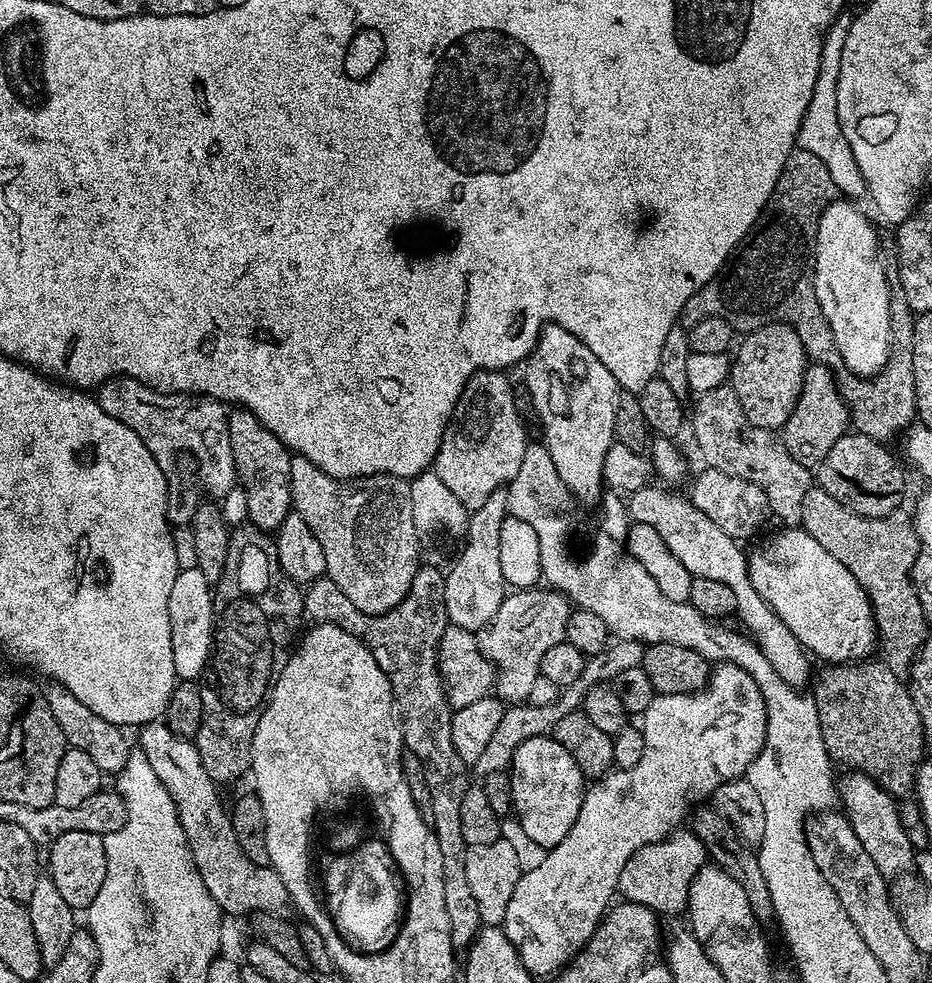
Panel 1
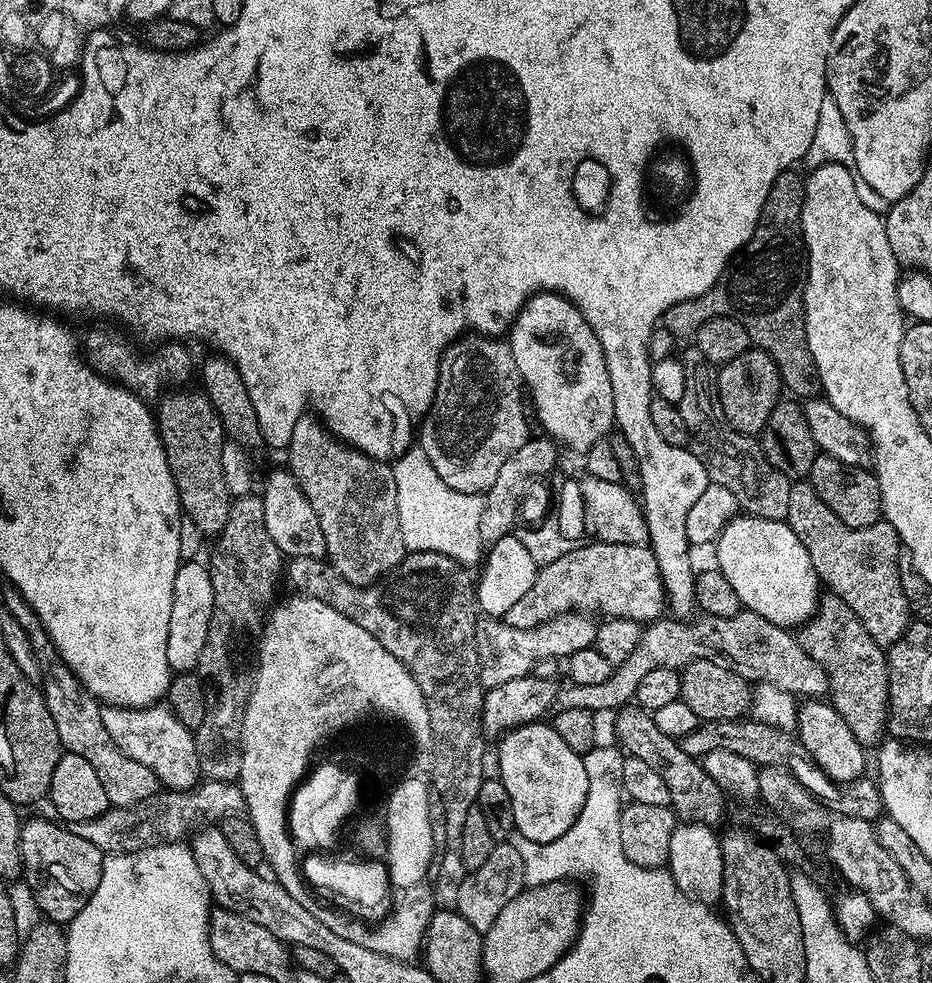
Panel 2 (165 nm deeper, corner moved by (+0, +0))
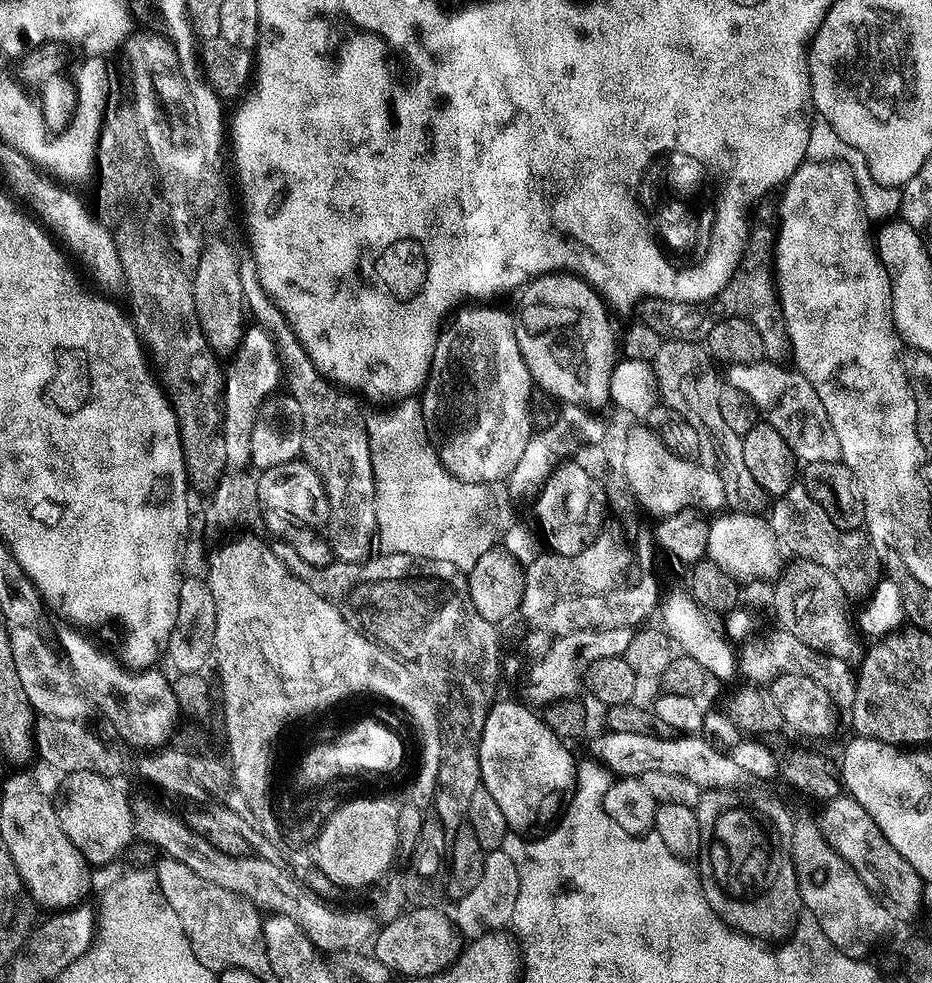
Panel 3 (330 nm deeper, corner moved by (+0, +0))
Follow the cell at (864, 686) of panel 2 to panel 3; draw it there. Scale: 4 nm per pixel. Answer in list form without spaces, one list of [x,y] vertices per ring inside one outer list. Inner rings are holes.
[[[793,559],[785,563],[784,571],[774,581],[774,587],[772,608],[785,623],[785,631],[797,636],[807,648],[813,648],[816,652],[825,652],[827,656],[849,662],[861,659],[861,637],[854,627],[853,613],[852,616],[848,613],[850,597],[842,590],[838,578],[826,570],[826,566],[818,566],[818,562],[809,560]]]

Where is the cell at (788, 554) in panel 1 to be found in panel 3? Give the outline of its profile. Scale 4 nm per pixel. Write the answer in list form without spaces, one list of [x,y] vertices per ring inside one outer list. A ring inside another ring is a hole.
[[[729,511],[727,515],[716,518],[721,520],[713,519],[708,525],[707,559],[718,562],[724,570],[741,582],[775,581],[784,571],[786,552],[779,538],[774,534],[771,523],[763,515],[750,512]]]

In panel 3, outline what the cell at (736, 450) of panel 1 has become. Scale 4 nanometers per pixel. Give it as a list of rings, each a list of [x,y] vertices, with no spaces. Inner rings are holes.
[[[664,340],[656,359],[651,361],[651,366],[656,372],[657,390],[663,407],[676,409],[682,414],[682,418],[689,420],[701,433],[708,435],[709,432],[712,435],[716,452],[720,455],[718,471],[727,507],[733,512],[763,513],[769,507],[770,497],[758,484],[754,474],[750,474],[746,458],[742,458],[742,437],[734,434],[734,430],[730,430],[730,426],[722,422],[722,414],[718,410],[718,394],[722,380],[721,377],[720,380],[716,377],[717,365],[713,357],[699,343],[691,340]]]

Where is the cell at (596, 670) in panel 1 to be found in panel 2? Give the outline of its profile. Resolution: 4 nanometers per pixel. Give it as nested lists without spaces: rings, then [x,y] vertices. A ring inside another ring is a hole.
[[[742,610],[730,618],[701,615],[693,624],[684,624],[683,619],[657,618],[640,633],[640,644],[626,658],[626,662],[615,665],[613,674],[606,682],[597,685],[582,686],[572,684],[561,687],[558,692],[560,708],[585,708],[594,714],[601,714],[607,708],[618,710],[636,695],[638,682],[650,670],[659,668],[684,667],[691,660],[715,658],[733,668],[739,676],[749,682],[776,684],[779,688],[800,698],[824,698],[828,694],[828,675],[826,670],[796,640],[789,629],[780,628],[774,622],[758,614]]]

